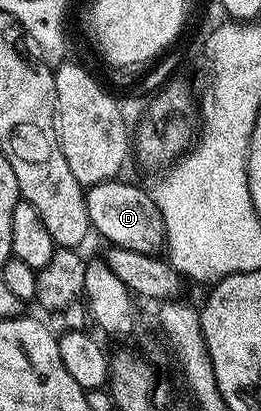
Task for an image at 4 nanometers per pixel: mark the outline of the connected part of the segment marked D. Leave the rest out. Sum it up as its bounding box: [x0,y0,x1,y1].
[85,179,166,255]

